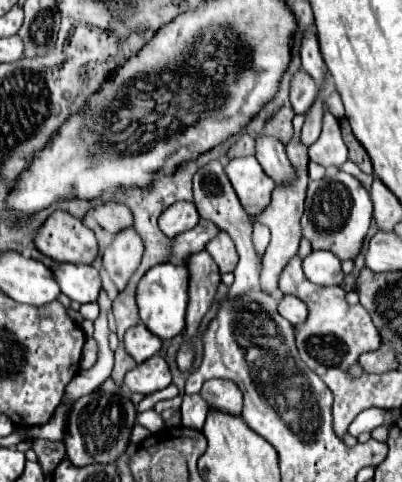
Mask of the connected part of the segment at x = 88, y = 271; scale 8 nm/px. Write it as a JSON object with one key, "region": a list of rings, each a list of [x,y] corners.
{"region":[[[36,248],[32,250],[32,258],[38,258],[40,262],[44,262],[52,270],[56,282],[60,284],[60,290],[70,300],[76,300],[80,304],[98,300],[98,296],[102,292],[102,280],[100,280],[100,274],[94,266],[78,266],[78,264],[56,262],[48,256],[42,256]]]}

